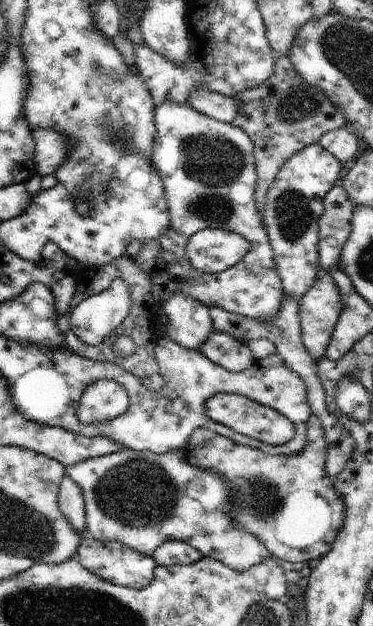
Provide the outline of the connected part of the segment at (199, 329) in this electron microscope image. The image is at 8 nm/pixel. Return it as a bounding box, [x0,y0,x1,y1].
[161,293,214,351]

